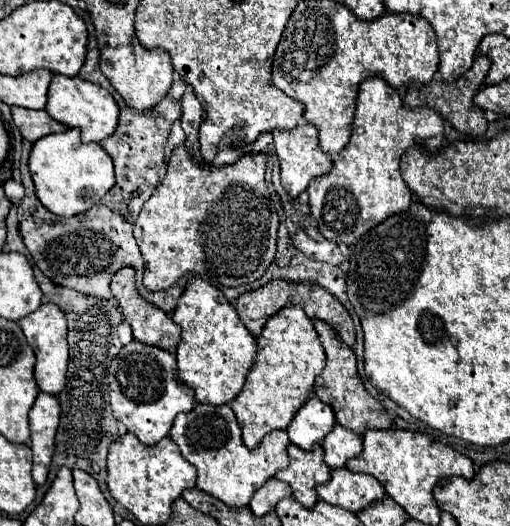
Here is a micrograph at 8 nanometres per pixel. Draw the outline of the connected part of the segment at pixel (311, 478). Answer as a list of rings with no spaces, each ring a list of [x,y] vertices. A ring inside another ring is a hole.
[[[295,444],[287,446],[289,454],[289,466],[279,470],[275,478],[287,482],[293,488],[295,500],[299,500],[305,508],[315,506],[317,492],[315,486],[329,480],[329,468],[323,462],[323,448],[319,444],[313,446],[313,450],[301,450]]]

